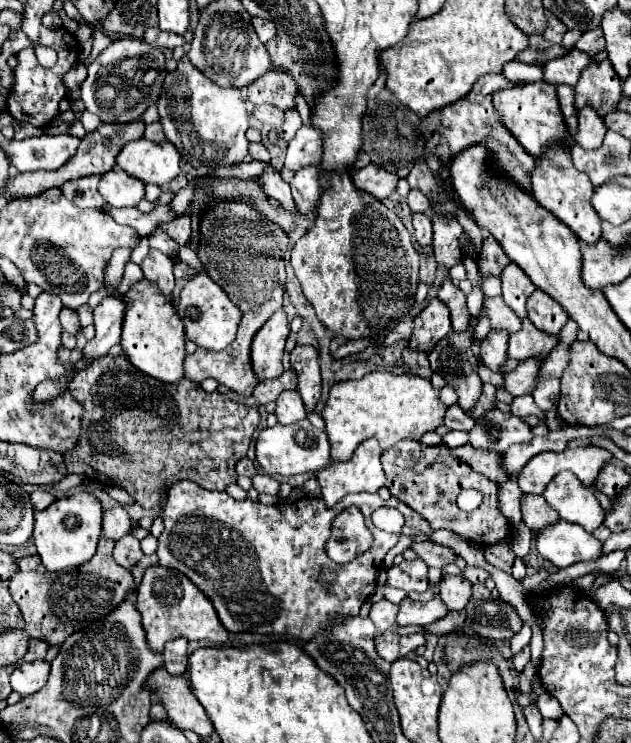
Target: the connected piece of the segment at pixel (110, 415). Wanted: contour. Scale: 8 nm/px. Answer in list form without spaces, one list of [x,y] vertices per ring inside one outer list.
[[[104,356],[92,362],[88,370],[72,378],[68,392],[84,406],[80,438],[72,450],[62,454],[68,474],[84,474],[104,486],[122,488],[142,508],[158,508],[162,486],[174,484],[176,480],[192,480],[206,490],[226,490],[228,484],[236,482],[236,462],[246,456],[250,438],[260,422],[256,406],[234,402],[224,392],[208,394],[188,378],[176,384],[160,382],[134,368],[126,356]]]

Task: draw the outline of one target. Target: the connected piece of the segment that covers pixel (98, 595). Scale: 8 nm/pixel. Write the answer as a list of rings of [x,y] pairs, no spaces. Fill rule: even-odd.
[[[100,538],[96,556],[68,572],[44,570],[38,554],[16,560],[16,572],[8,580],[10,594],[26,620],[26,634],[44,640],[50,646],[60,646],[70,634],[90,626],[94,620],[116,610],[128,596],[136,592],[136,582],[130,570],[118,566],[112,558],[114,542]]]

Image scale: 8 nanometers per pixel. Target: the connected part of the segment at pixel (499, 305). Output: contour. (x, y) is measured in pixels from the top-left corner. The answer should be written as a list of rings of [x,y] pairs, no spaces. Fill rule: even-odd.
[[[492,298],[492,300],[484,300],[484,306],[488,310],[490,322],[494,330],[508,330],[508,332],[516,332],[520,330],[520,318],[514,314],[514,310],[510,306],[506,306],[506,302],[502,298]]]

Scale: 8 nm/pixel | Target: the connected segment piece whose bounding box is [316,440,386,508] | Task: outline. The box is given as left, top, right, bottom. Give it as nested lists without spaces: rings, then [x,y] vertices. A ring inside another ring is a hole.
[[[364,440],[354,456],[348,462],[336,462],[326,466],[324,470],[316,472],[316,478],[322,486],[322,500],[326,504],[326,508],[332,508],[340,498],[344,498],[346,494],[358,494],[358,492],[378,492],[384,484],[386,484],[386,476],[380,464],[380,446],[376,440]]]

